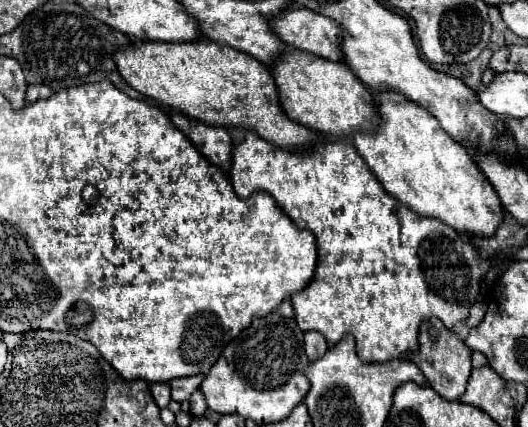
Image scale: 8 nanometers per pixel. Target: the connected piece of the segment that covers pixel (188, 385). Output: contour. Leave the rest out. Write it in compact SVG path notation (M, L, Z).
M196 375L196 377L180 377L176 381L170 381L170 387L172 387L172 399L174 401L186 401L198 387L200 387L200 381L204 381L202 375Z

